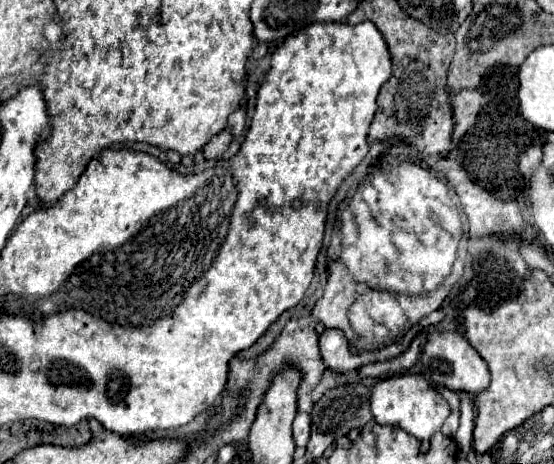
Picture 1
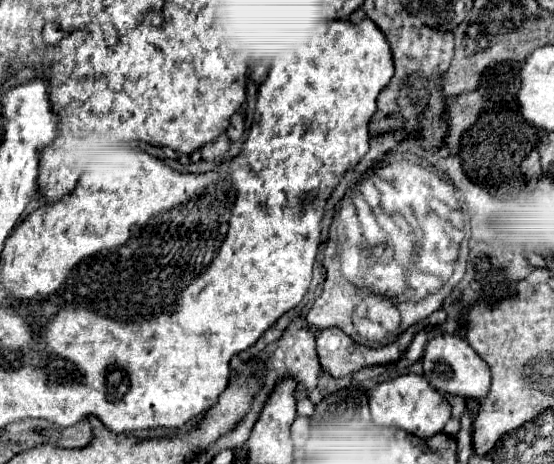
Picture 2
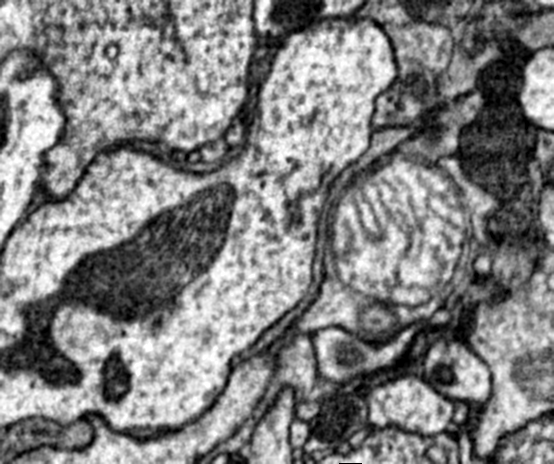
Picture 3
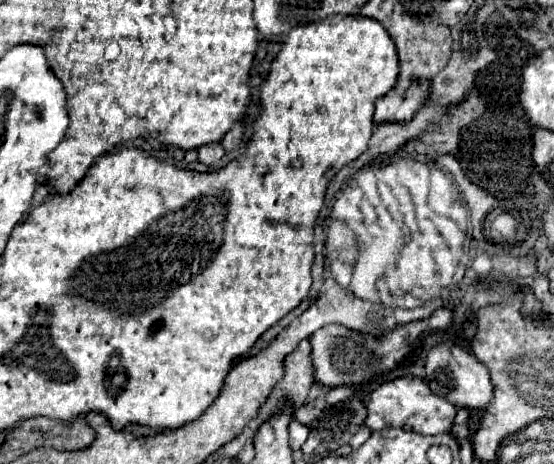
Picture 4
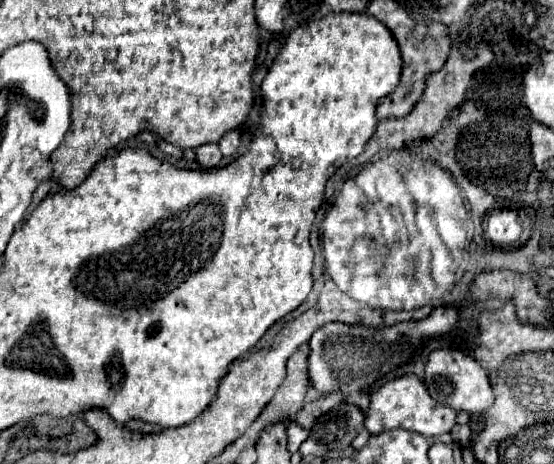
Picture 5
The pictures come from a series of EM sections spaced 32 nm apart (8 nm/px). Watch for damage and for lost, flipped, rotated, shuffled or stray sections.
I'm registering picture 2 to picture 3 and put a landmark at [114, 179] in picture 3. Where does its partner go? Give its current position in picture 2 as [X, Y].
[114, 179]

